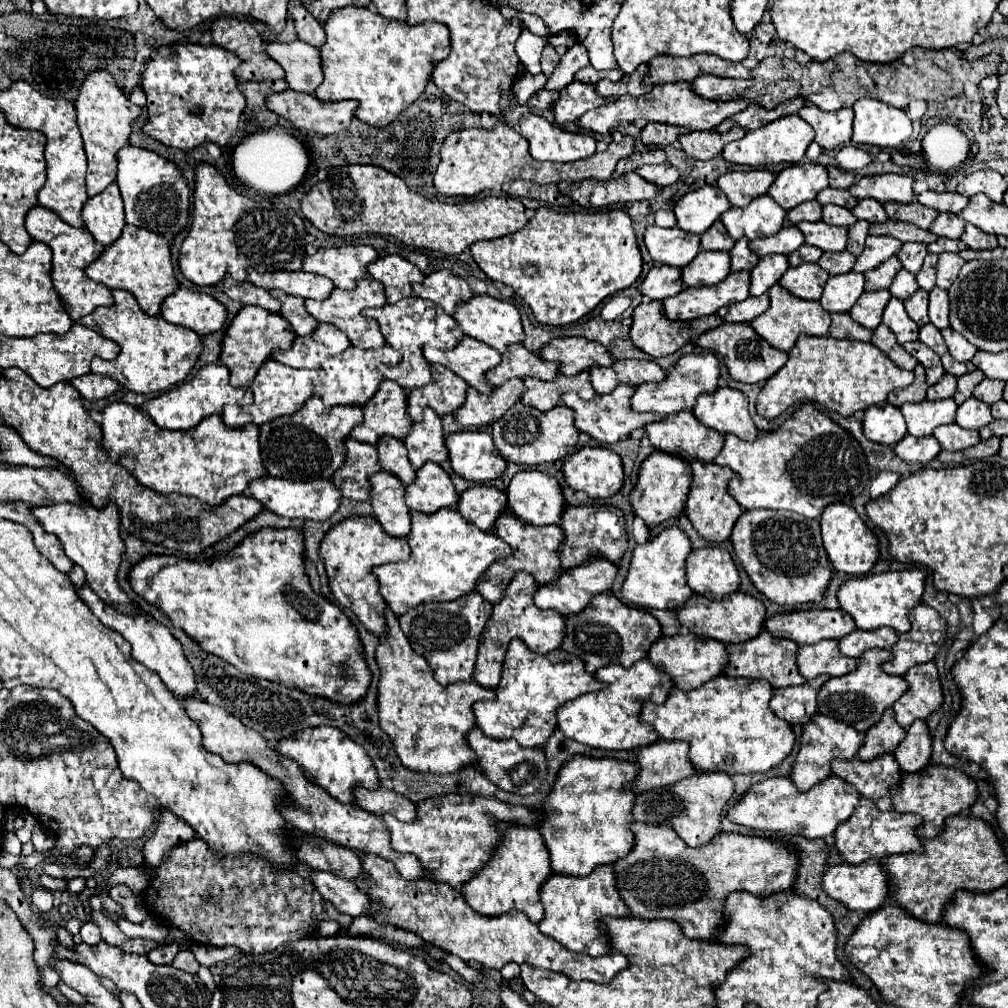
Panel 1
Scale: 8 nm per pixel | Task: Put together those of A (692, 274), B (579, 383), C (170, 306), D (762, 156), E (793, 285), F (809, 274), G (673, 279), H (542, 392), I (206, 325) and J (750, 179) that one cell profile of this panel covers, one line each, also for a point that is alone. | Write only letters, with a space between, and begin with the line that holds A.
A
B H
C I
D
E F
G
J

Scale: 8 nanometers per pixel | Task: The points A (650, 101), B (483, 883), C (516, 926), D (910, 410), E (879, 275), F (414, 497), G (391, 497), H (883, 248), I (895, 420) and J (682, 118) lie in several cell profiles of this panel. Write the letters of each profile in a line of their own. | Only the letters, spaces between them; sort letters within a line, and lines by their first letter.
A J
B
C
D
E
F
G
H
I

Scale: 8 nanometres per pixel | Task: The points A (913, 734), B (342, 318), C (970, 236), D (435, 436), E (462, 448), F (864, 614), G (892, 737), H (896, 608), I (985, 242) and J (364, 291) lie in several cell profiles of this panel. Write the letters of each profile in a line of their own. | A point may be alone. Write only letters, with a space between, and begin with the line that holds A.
A
B J
C I
D
E
F H
G

